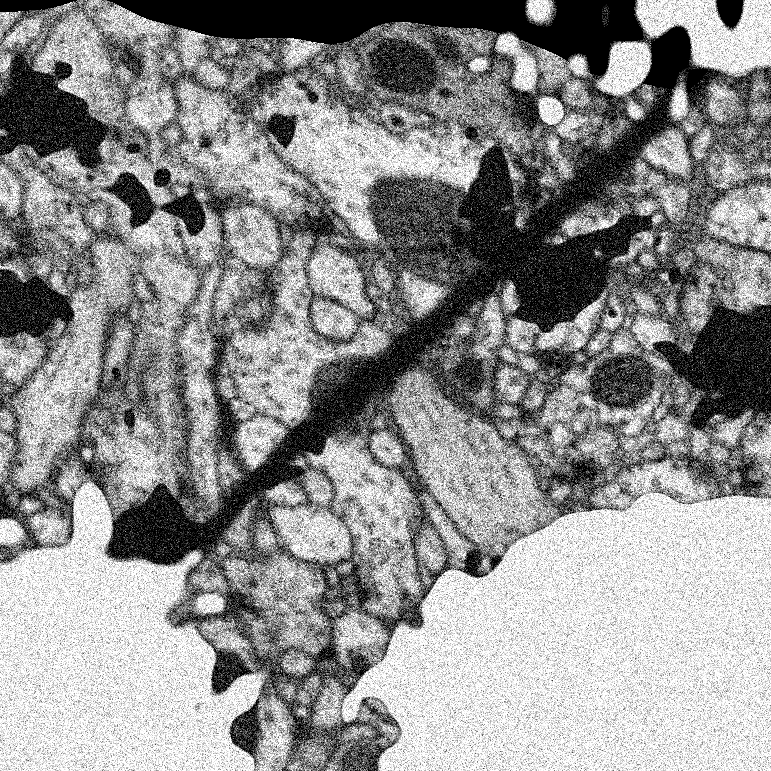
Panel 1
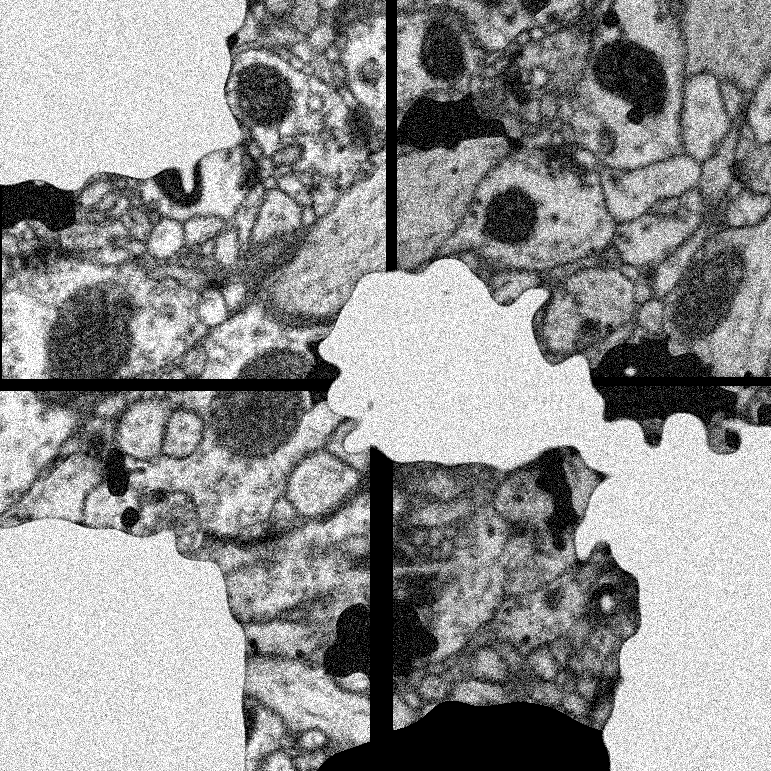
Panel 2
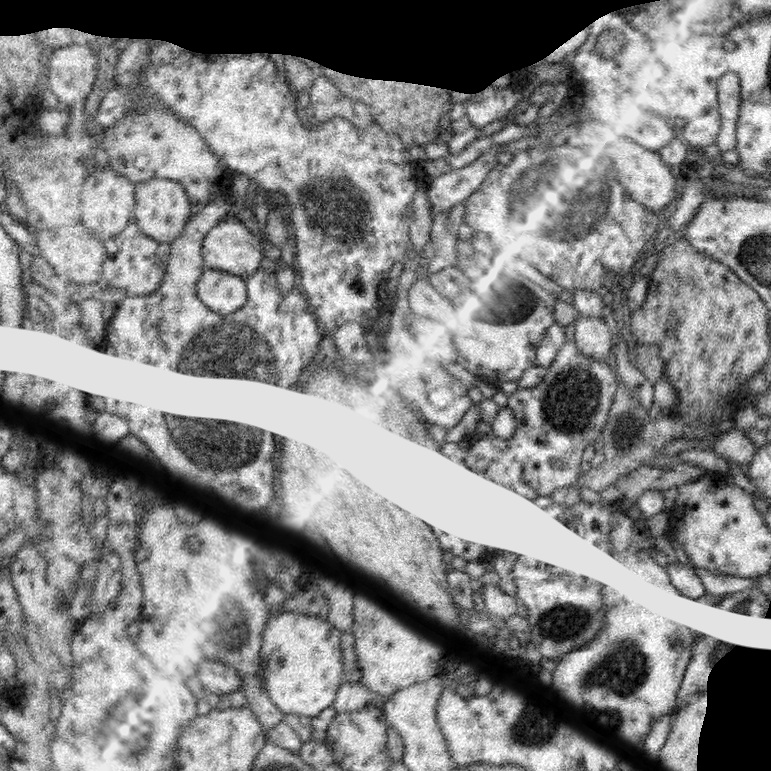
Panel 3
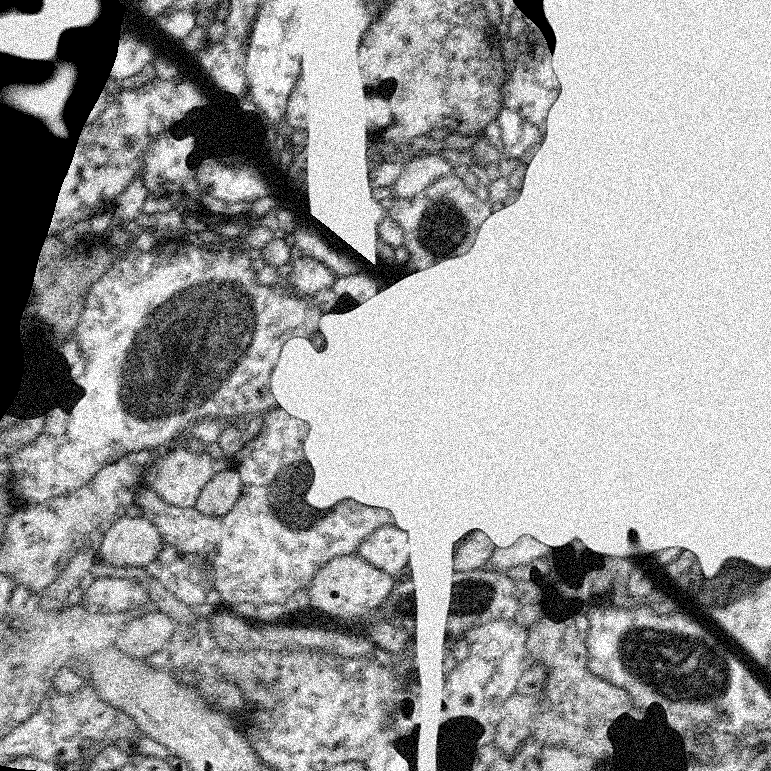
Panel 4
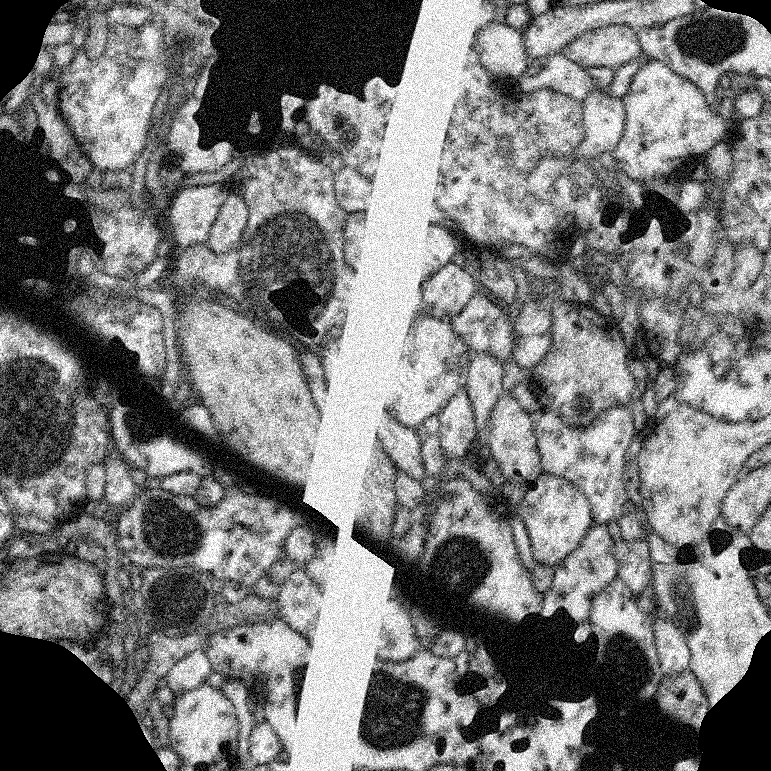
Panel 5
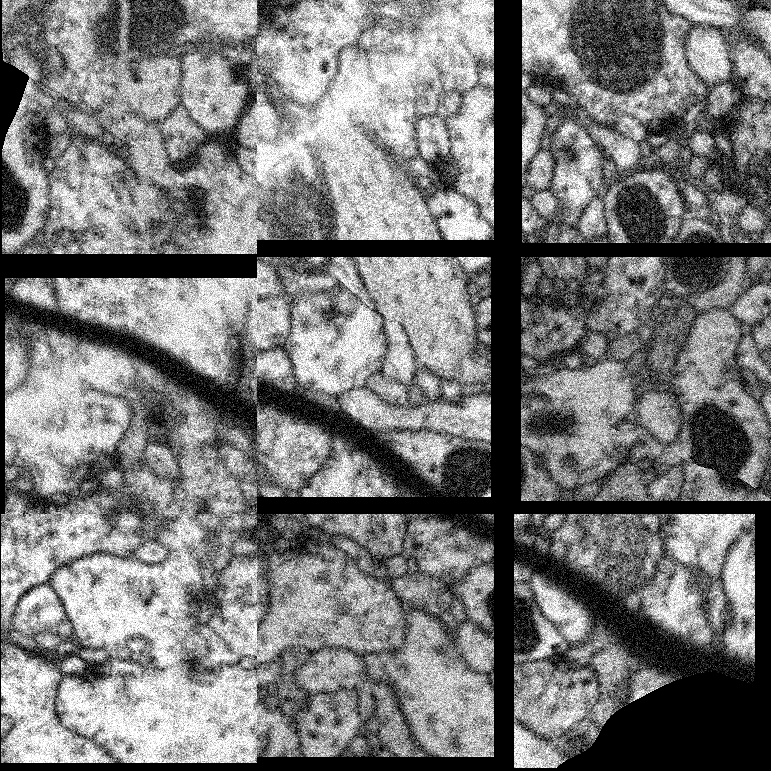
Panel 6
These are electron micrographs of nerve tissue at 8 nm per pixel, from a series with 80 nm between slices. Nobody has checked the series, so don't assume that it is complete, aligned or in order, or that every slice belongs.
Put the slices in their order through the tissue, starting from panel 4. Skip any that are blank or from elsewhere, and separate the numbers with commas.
4, 1, 2, 3, 5, 6

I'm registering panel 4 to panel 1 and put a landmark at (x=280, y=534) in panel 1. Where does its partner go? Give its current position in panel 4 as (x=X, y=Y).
(x=524, y=558)

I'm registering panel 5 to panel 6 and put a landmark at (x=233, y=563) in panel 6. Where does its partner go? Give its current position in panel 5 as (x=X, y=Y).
(x=716, y=345)

